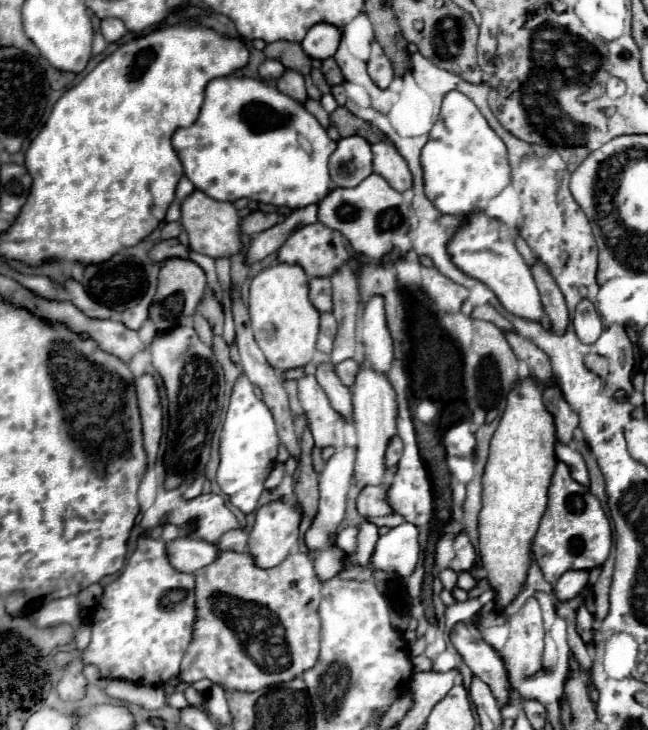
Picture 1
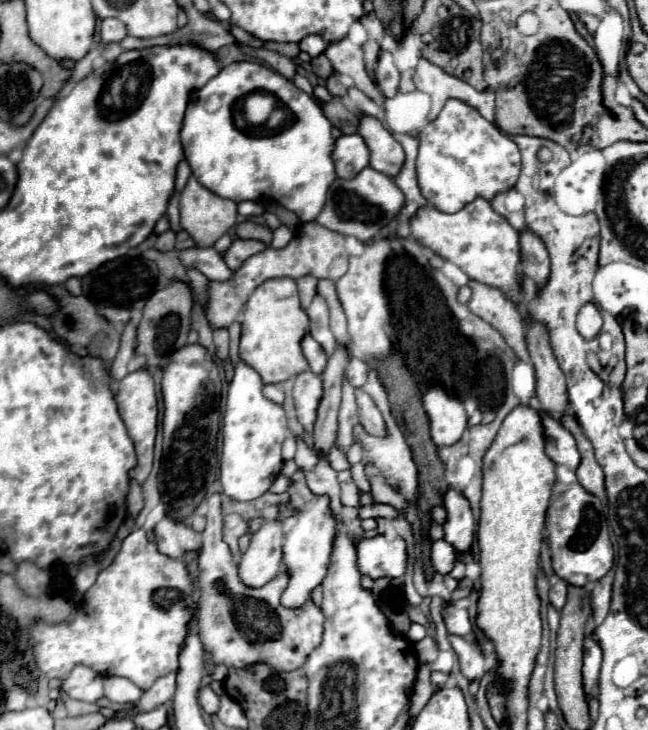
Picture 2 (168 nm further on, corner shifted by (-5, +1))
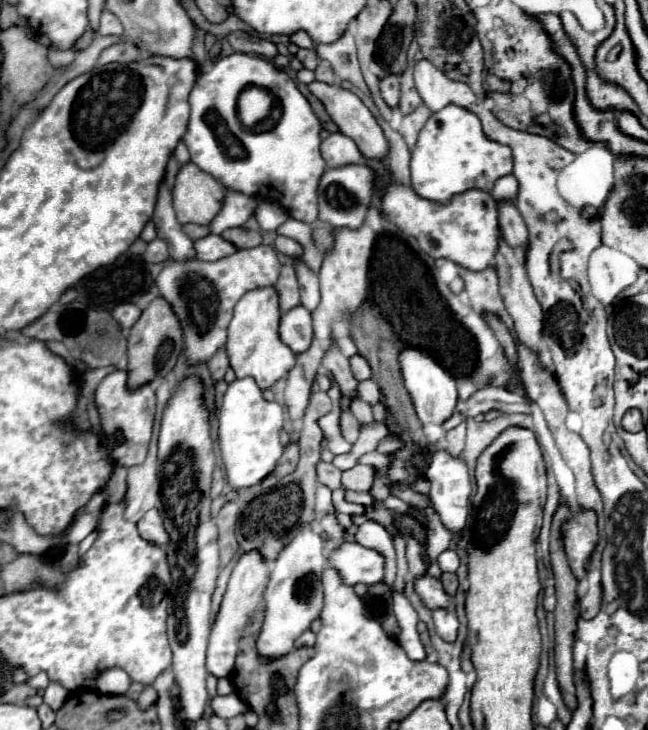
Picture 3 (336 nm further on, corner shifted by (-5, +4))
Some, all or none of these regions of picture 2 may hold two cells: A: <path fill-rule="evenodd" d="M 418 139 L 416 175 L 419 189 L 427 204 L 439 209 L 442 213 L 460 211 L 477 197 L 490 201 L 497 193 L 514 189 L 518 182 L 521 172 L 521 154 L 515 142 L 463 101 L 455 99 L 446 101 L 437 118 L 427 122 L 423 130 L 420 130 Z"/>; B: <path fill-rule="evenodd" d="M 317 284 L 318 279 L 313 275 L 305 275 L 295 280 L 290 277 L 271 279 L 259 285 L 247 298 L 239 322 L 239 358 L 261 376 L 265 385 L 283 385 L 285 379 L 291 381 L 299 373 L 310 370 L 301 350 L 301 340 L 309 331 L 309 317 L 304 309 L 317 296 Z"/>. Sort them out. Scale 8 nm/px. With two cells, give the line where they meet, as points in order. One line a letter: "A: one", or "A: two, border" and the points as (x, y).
A: one
B: two, border (295, 280), (299, 304), (303, 310)

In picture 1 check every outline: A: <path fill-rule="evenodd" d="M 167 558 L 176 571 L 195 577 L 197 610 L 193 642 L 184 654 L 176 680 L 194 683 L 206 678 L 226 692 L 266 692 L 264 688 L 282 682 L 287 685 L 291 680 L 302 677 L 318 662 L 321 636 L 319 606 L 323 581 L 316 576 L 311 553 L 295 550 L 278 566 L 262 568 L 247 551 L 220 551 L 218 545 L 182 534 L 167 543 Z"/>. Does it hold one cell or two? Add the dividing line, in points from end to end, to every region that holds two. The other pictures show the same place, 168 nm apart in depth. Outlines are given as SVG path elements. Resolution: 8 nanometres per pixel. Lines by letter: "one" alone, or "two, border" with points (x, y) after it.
A: two, border (220, 551), (215, 560), (201, 567), (193, 575)

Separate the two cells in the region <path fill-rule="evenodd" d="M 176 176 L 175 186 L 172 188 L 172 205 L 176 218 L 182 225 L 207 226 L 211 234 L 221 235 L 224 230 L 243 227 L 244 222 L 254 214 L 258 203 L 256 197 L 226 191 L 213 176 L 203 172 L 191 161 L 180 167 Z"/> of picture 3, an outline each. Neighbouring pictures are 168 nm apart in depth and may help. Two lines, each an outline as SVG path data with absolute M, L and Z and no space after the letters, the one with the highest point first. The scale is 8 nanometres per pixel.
M191 161L180 167L176 176L175 186L172 188L172 205L177 220L182 225L198 224L209 227L223 208L226 188L223 188L223 185L219 184L213 176L203 172L199 166Z
M226 191L223 208L208 227L210 233L221 235L224 230L243 227L244 222L254 214L257 203L256 197L246 196L246 194L235 191Z

